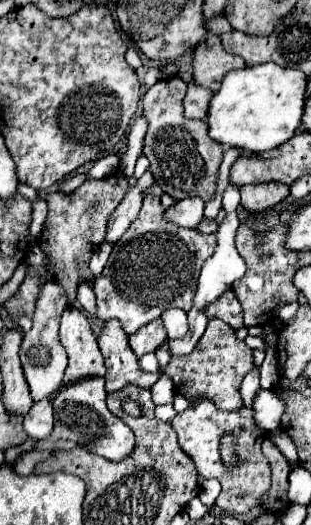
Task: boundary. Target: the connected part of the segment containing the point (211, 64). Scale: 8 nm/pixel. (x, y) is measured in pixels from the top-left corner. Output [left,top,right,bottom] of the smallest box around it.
[192,35,246,91]

